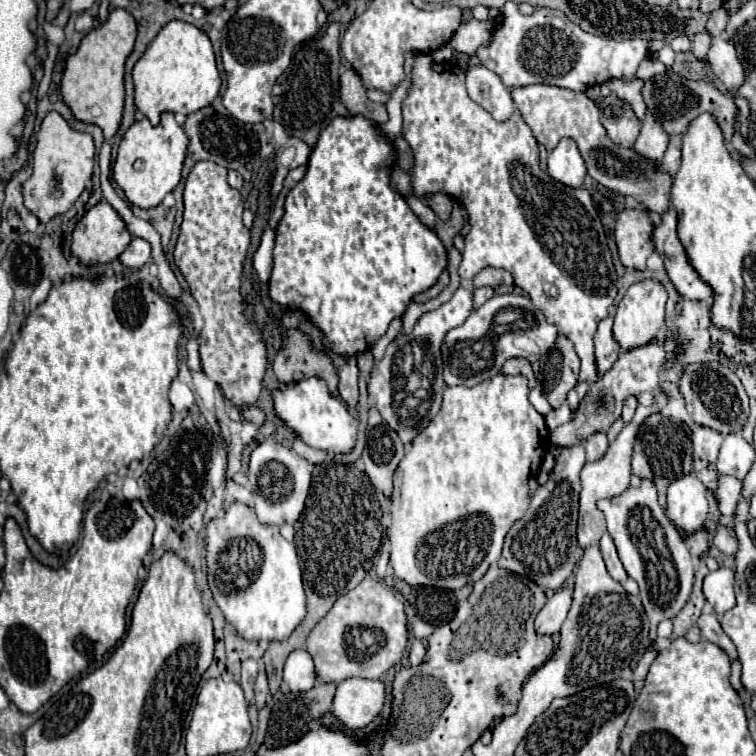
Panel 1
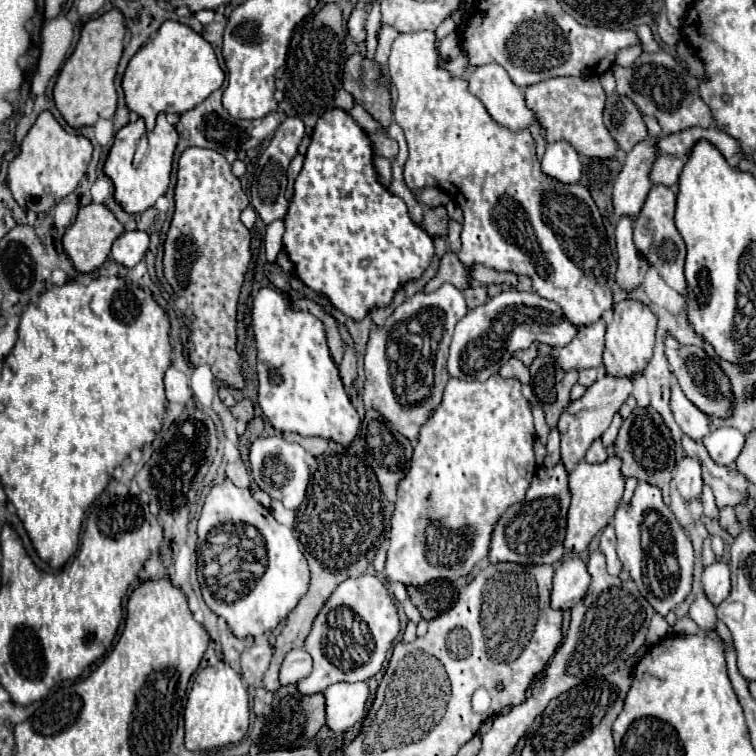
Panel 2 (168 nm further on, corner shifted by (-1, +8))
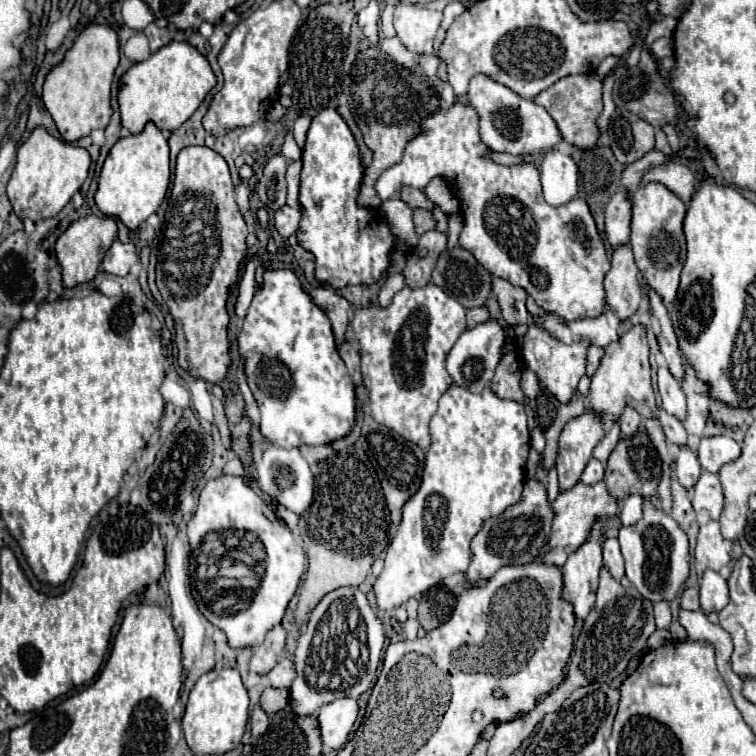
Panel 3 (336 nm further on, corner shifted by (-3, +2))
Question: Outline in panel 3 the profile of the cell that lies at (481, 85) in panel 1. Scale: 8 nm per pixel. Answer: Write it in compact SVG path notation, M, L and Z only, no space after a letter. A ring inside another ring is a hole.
M476 74L470 80L468 104L478 112L480 140L494 152L506 152L512 156L534 156L544 154L546 150L552 150L558 142L562 142L562 134L546 108L518 96L510 88L494 82L484 74Z

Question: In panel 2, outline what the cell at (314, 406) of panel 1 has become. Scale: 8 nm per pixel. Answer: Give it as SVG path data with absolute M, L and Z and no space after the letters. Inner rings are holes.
M262 288L252 302L252 328L258 346L258 404L270 424L282 432L296 432L300 436L320 436L348 446L358 434L360 416L350 404L338 368L330 358L322 322L310 312L290 310L290 302L286 296L282 296L282 292L276 292L274 288Z

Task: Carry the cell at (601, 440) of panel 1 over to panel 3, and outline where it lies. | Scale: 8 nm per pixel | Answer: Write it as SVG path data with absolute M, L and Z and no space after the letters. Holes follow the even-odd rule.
M592 458L592 460L588 462L588 466L584 468L584 472L582 472L582 478L580 478L580 480L582 480L584 484L592 486L592 484L600 482L602 478L604 478L604 464Z

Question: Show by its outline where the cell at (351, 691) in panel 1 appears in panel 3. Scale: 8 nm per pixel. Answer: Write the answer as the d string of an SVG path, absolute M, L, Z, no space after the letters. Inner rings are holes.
M338 698L332 704L322 706L318 714L322 744L326 748L340 750L346 744L356 718L358 718L358 700L354 698Z

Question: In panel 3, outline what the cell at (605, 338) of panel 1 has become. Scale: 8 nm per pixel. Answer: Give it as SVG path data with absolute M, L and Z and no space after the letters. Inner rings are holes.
M530 322L528 332L524 334L524 342L520 344L520 360L524 368L530 368L538 376L538 384L550 392L558 402L568 404L572 400L572 392L576 392L578 380L586 374L586 350L588 344L562 344L558 338L550 336L540 322Z

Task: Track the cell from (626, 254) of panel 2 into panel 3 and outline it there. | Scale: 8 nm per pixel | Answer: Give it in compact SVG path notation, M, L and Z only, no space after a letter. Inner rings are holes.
M618 246L610 264L612 266L604 278L606 304L622 322L626 322L638 310L644 294L630 246Z

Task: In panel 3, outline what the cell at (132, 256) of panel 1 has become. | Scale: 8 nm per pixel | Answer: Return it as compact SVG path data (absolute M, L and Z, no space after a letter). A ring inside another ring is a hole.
M116 240L104 254L104 258L100 262L100 270L114 274L114 276L126 276L136 262L140 262L140 258L136 254L136 246L130 242L124 244L124 242Z

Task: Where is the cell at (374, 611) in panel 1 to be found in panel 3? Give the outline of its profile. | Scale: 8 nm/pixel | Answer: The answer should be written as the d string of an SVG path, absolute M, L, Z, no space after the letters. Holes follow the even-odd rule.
M336 588L328 592L310 612L310 618L296 640L296 678L290 688L292 710L298 716L316 716L324 704L330 704L342 696L358 698L364 694L376 676L382 646L384 626L368 598L358 588Z

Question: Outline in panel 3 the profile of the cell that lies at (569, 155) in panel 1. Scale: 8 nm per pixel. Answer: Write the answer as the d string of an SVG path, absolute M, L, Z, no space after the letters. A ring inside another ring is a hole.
M556 148L546 152L540 162L544 198L550 206L562 206L578 194L578 168L574 160Z

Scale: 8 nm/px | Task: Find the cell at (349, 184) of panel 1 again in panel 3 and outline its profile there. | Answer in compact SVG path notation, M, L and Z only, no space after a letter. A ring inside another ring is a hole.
M334 108L320 110L308 130L306 144L302 148L302 184L300 184L300 206L304 208L304 218L298 230L300 244L316 256L316 278L332 288L344 288L348 284L372 284L390 264L390 252L394 250L396 238L390 232L380 210L370 210L358 206L358 188L362 184L364 168L360 162L360 150L356 140Z

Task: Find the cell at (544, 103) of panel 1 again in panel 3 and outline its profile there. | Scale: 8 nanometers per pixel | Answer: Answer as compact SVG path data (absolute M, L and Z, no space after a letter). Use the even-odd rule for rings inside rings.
M578 74L578 76L566 76L540 92L534 98L536 104L544 106L548 114L556 120L562 138L578 148L592 148L600 140L600 130L596 126L596 118L602 112L602 82L592 74Z

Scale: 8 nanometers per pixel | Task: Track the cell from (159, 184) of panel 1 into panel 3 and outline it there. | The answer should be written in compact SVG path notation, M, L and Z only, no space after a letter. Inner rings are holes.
M148 122L140 134L120 138L112 146L104 160L94 200L106 216L122 220L128 230L136 230L162 204L168 190L168 182L168 142L162 132L152 122Z

